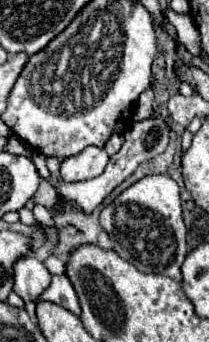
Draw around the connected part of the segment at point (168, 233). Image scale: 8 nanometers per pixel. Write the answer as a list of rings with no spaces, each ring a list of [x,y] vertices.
[[[168,174],[144,176],[118,194],[102,208],[100,226],[108,232],[114,250],[140,272],[164,274],[180,282],[180,266],[188,254],[186,226],[182,222],[180,188]]]

